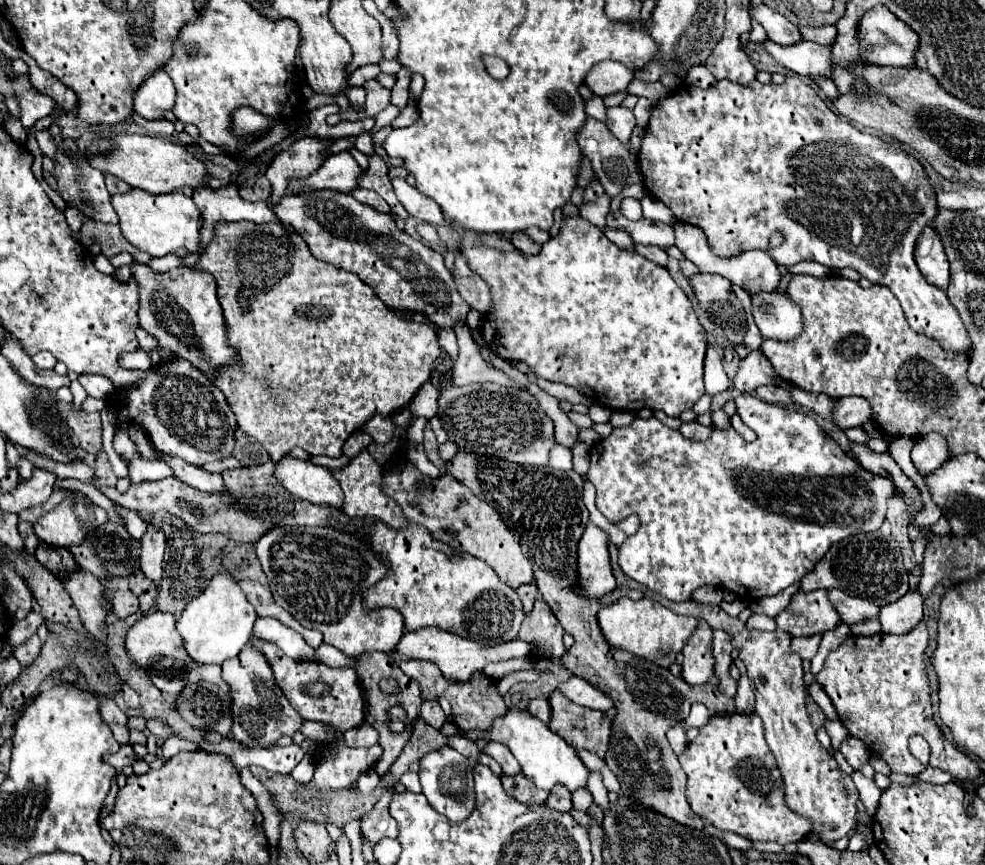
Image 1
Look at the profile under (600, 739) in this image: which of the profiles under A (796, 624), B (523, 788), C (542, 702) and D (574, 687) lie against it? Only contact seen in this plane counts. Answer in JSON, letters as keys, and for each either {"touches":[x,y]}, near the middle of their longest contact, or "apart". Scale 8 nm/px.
{"A":"apart","B":"apart","C":{"touches":[550,708]},"D":{"touches":[576,703]}}

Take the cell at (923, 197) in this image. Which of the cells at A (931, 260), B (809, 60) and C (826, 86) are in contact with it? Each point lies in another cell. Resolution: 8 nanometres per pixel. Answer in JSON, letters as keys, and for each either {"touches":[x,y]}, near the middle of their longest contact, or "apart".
{"A":{"touches":[918,265]},"B":{"touches":[802,77]},"C":{"touches":[822,95]}}

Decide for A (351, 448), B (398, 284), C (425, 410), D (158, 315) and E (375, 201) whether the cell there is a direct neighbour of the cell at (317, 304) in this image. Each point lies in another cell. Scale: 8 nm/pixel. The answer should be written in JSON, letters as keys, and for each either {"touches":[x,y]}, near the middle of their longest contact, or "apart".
{"A":{"touches":[347,438]},"B":{"touches":[345,270]},"C":{"touches":[416,393]},"D":{"touches":[223,317]},"E":"apart"}

